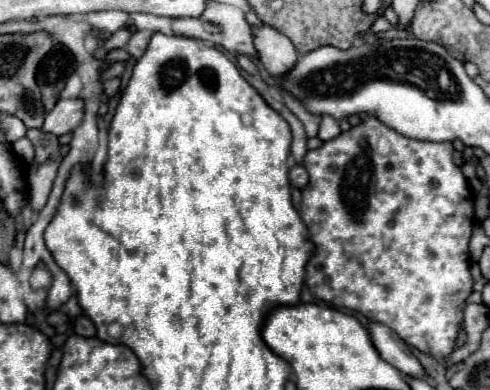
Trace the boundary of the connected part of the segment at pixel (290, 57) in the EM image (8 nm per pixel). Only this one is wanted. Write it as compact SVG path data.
M261 25L261 27L251 27L253 29L253 43L259 53L261 63L271 75L283 75L289 71L295 61L297 61L297 51L289 37L283 33L277 33L271 25Z

